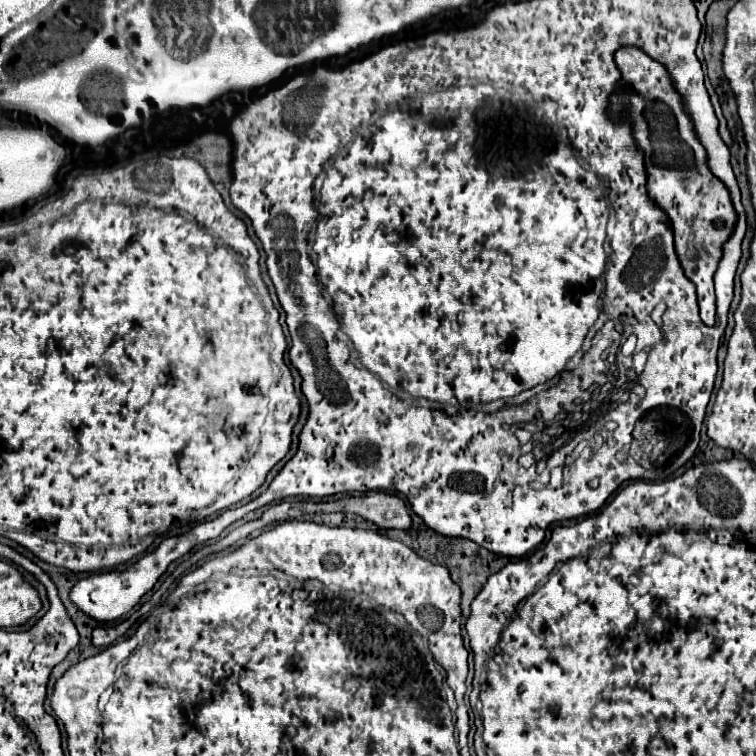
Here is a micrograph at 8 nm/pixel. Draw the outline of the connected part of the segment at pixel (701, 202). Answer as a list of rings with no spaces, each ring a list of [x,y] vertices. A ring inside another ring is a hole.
[[[630,46],[630,52],[618,58],[622,74],[620,88],[610,96],[608,118],[614,122],[628,122],[636,146],[644,154],[648,195],[663,209],[674,232],[674,248],[684,274],[696,286],[702,322],[714,322],[714,272],[718,270],[722,248],[734,234],[738,212],[726,184],[718,180],[706,164],[706,148],[698,140],[692,116],[684,106],[682,94],[674,88],[666,66],[650,58],[640,48]]]

